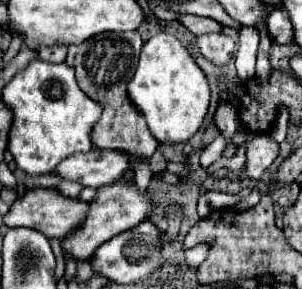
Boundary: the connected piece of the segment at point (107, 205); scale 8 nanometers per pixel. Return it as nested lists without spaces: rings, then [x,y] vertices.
[[[114,182],[110,186],[102,186],[96,190],[94,200],[90,202],[90,214],[86,214],[86,226],[82,230],[74,230],[70,238],[64,238],[60,242],[64,256],[72,256],[74,260],[88,260],[94,250],[102,244],[108,242],[112,236],[130,230],[132,226],[140,224],[152,210],[152,200],[146,192],[138,192],[136,184],[128,182]]]

